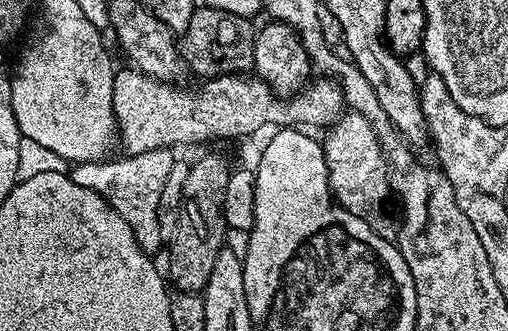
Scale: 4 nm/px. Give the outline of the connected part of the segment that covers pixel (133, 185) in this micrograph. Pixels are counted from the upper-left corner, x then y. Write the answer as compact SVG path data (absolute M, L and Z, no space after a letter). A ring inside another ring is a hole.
M150 149L141 155L119 155L116 161L104 159L90 161L81 165L71 165L69 176L81 187L89 187L101 193L104 199L129 223L137 243L148 255L155 255L165 243L161 239L161 231L157 223L161 191L165 191L165 183L169 183L169 175L173 173L173 163L177 159L171 149Z

